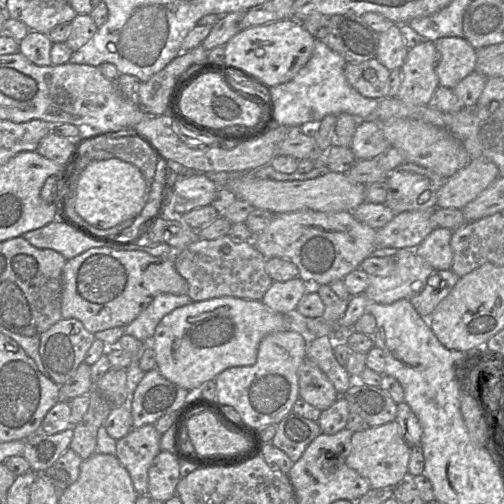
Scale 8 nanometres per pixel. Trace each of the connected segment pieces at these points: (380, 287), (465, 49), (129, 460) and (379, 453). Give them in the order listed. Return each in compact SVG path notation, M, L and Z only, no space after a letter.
M401 248L395 254L395 267L388 276L370 275L364 295L371 302L391 304L411 299L427 284L434 268L415 253L415 248Z
M442 37L435 41L439 52L436 72L440 86L453 89L475 71L476 50L463 37Z
M146 424L117 440L116 457L128 471L138 495L148 495L148 470L161 451L161 436L153 424Z
M396 420L376 427L365 427L352 435L347 465L368 480L372 489L396 487L409 475L408 464L411 448L401 437L400 426Z

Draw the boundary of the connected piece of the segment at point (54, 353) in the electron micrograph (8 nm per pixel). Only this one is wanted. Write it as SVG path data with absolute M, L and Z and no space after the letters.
M76 318L61 319L40 334L40 356L51 380L62 385L75 374L95 340L94 334Z

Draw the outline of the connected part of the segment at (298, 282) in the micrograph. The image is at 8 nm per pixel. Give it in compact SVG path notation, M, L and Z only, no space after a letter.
M300 277L286 282L272 282L261 301L273 311L293 315L296 312L299 301L310 287L312 286Z

